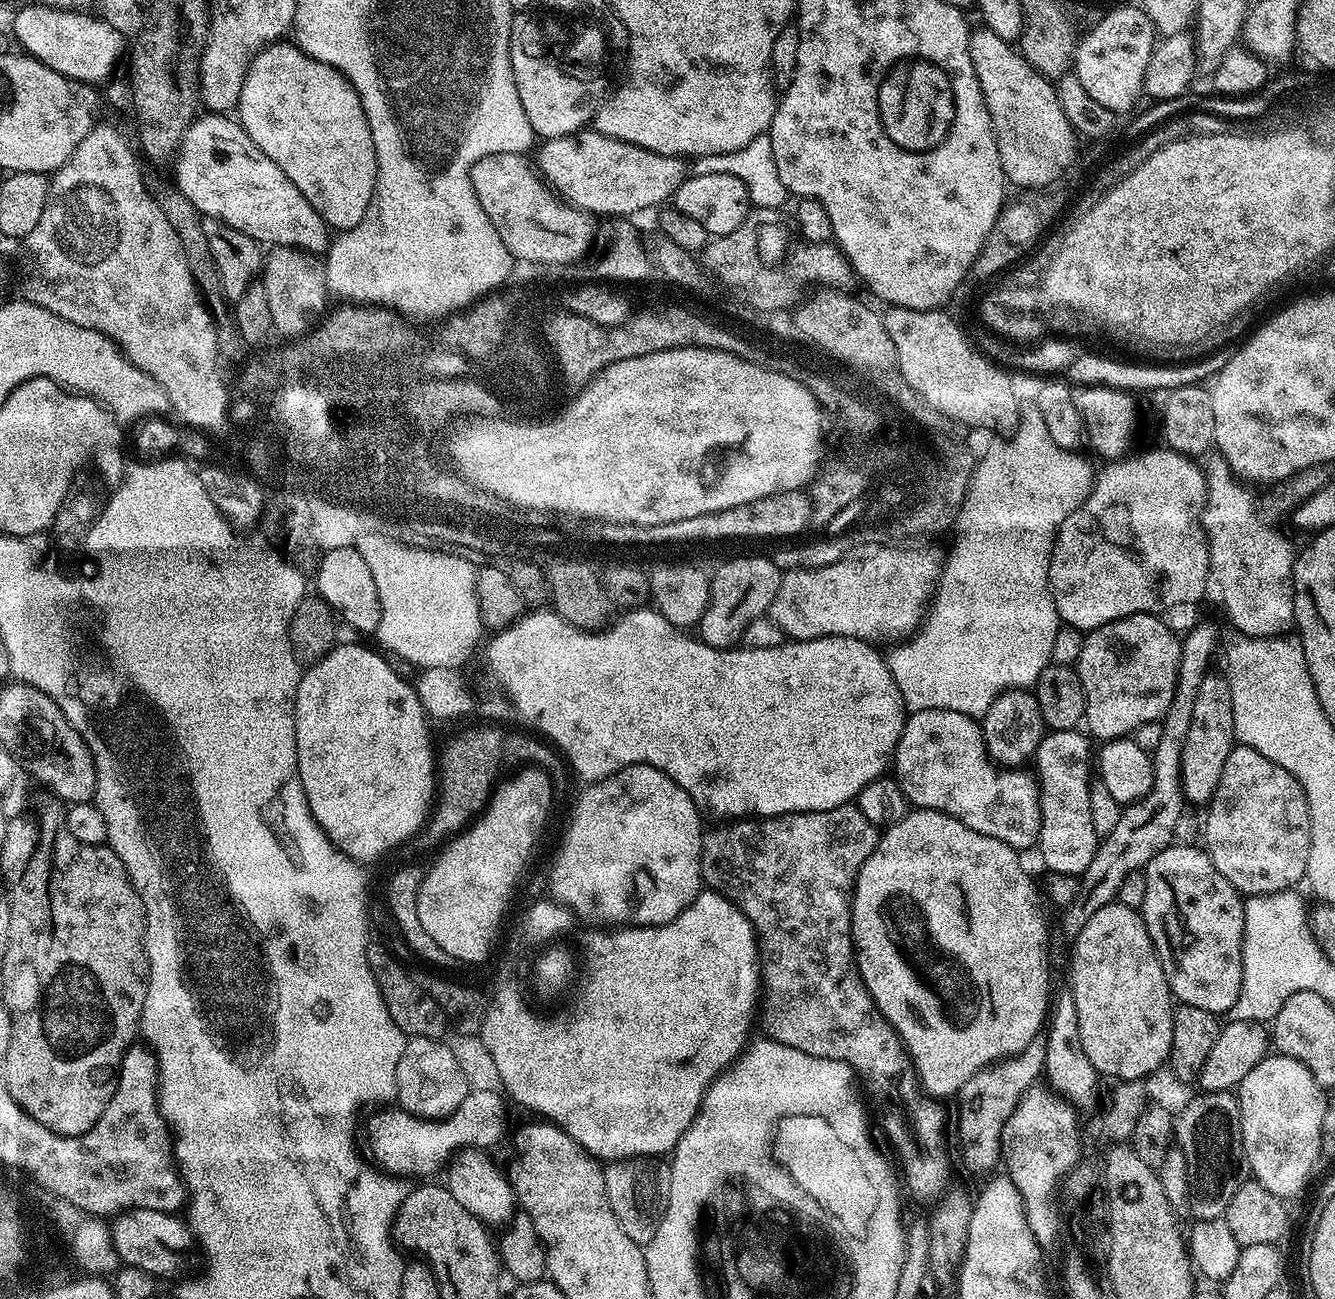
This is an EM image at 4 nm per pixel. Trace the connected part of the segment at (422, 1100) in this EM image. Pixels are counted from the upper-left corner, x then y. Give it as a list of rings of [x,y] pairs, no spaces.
[[[413,1036],[402,1050],[396,1071],[396,1100],[403,1111],[429,1120],[452,1115],[468,1096],[470,1083],[464,1077],[460,1060],[440,1040]]]

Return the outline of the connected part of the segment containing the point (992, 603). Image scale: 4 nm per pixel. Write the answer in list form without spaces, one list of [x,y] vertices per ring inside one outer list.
[[[1034,402],[1025,403],[1019,409],[1019,420],[1015,431],[1011,433],[1010,438],[1003,442],[1005,444],[994,445],[984,457],[980,456],[975,461],[968,490],[959,506],[959,510],[962,512],[959,527],[960,544],[957,544],[958,550],[955,552],[957,558],[952,560],[947,576],[944,576],[946,586],[942,586],[935,593],[934,607],[927,619],[923,621],[919,631],[907,642],[893,647],[891,649],[891,651],[893,650],[892,656],[887,657],[888,668],[892,671],[894,682],[902,694],[905,709],[912,712],[954,710],[973,718],[983,717],[991,703],[1004,691],[1035,685],[1036,679],[1042,674],[1042,670],[1048,667],[1052,659],[1054,634],[1058,634],[1058,630],[1062,626],[1056,603],[1052,597],[1052,589],[1048,586],[1048,567],[1052,557],[1052,544],[1056,541],[1056,532],[1062,526],[1062,522],[1066,522],[1066,518],[1070,518],[1070,514],[1074,514],[1074,510],[1078,510],[1078,506],[1082,506],[1087,496],[1092,493],[1094,468],[1092,472],[1091,466],[1080,457],[1079,451],[1067,452],[1066,449],[1059,448],[1055,444],[1050,438],[1050,430],[1046,430],[1046,418],[1042,418],[1042,410],[1038,410],[1038,406]]]

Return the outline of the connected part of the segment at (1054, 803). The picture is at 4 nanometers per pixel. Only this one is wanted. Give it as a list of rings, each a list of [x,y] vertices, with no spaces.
[[[1049,731],[1034,755],[1035,775],[1040,785],[1040,838],[1038,853],[1049,872],[1079,877],[1090,866],[1098,837],[1094,818],[1090,818],[1090,775],[1088,776],[1088,740],[1083,731]]]

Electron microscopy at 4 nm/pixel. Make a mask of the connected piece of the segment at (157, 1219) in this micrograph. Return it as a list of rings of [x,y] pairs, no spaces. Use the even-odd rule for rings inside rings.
[[[129,1208],[117,1215],[110,1224],[112,1247],[127,1267],[141,1268],[157,1278],[172,1276],[184,1264],[188,1247],[193,1247],[194,1237],[189,1225],[179,1215],[159,1212],[149,1208]]]

